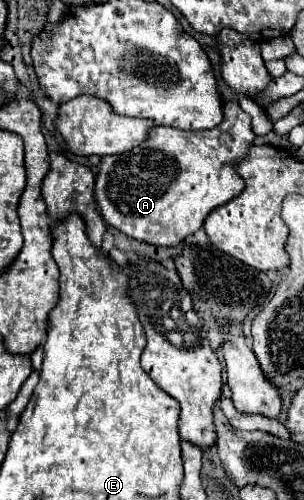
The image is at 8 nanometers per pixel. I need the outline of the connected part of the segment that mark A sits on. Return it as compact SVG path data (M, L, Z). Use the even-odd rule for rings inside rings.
M224 99L224 121L210 131L180 131L172 127L152 127L146 141L136 149L120 155L108 155L100 161L96 177L96 201L98 207L112 227L126 233L128 237L152 243L152 245L178 245L186 235L192 235L204 225L204 219L214 207L224 205L244 191L244 179L236 171L236 163L242 161L252 147L256 133L250 125L250 115L240 109L234 99Z

